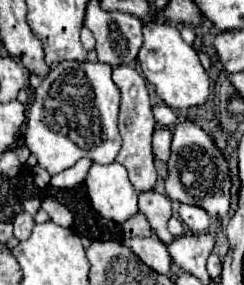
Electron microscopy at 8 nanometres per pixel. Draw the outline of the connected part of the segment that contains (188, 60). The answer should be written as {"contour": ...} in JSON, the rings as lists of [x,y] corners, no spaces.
{"contour":[[[148,22],[144,24],[142,34],[144,44],[138,52],[138,62],[142,64],[142,74],[146,80],[156,88],[158,98],[162,98],[170,108],[190,108],[204,104],[210,94],[208,74],[202,68],[196,50],[182,40],[178,28],[170,24]]]}

